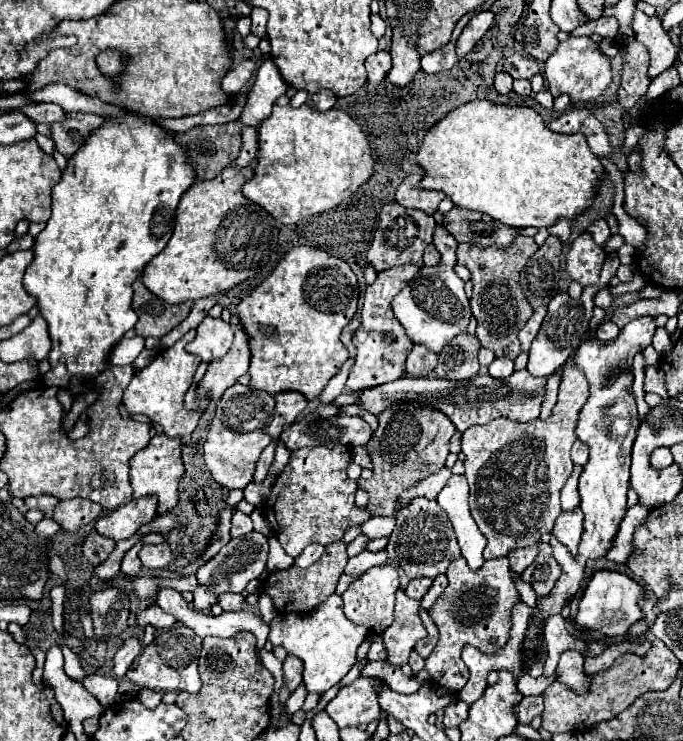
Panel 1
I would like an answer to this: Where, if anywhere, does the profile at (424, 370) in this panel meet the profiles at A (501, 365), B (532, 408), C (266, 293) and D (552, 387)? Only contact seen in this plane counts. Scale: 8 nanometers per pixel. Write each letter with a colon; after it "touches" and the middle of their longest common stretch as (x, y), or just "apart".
A: apart
B: touches (418, 377)
C: apart
D: apart

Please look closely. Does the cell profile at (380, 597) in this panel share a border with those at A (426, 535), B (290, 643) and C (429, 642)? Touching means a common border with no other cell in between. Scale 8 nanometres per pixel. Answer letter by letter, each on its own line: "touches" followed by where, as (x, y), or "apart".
A: touches (393, 566)
B: touches (349, 618)
C: apart

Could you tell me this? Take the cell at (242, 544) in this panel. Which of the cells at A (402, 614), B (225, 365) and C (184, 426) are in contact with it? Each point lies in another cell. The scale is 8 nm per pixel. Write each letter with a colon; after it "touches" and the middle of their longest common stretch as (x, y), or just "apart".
A: apart
B: apart
C: apart

